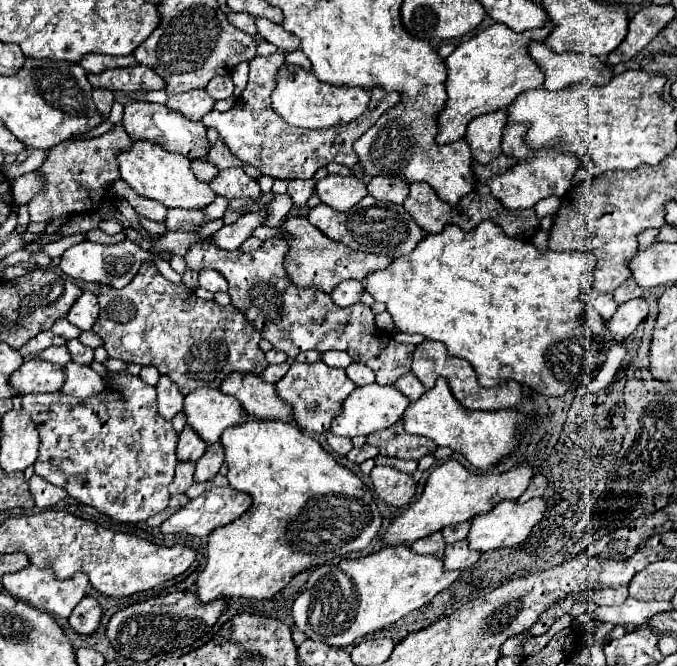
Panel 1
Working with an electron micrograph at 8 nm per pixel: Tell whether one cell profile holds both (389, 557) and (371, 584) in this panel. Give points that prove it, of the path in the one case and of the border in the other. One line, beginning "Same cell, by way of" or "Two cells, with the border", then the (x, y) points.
Same cell, by way of (388, 575)

